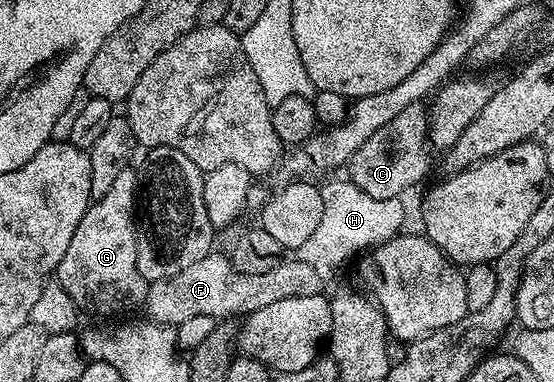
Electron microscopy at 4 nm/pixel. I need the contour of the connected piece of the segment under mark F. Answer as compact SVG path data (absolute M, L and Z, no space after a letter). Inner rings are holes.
M211 253L203 257L203 261L195 261L195 265L187 265L179 273L166 279L155 279L149 283L149 292L143 304L148 318L154 323L176 325L187 321L190 317L211 317L218 321L230 317L244 317L250 311L263 309L263 305L271 305L275 301L287 301L287 297L311 297L322 294L323 277L311 269L306 262L289 257L271 273L239 273L233 268L224 254Z

